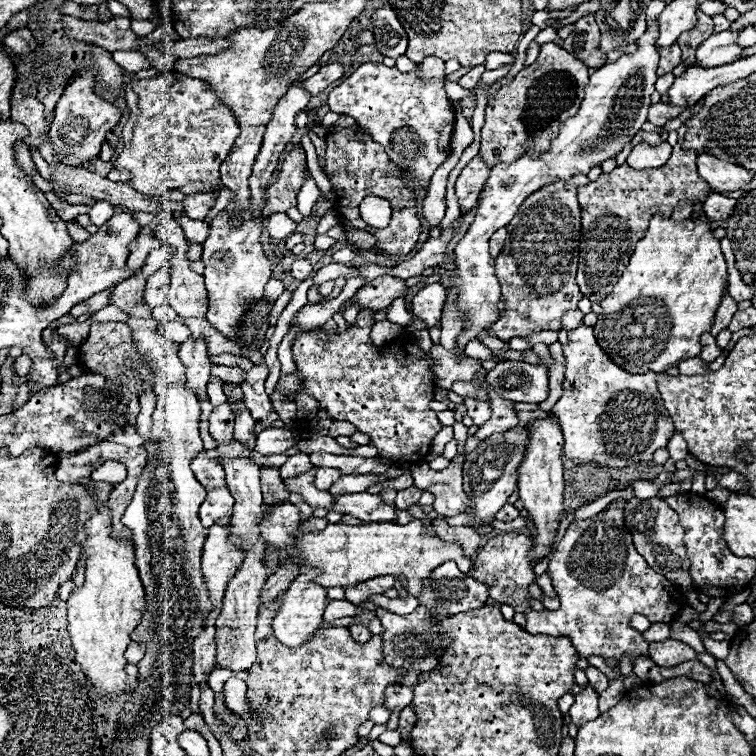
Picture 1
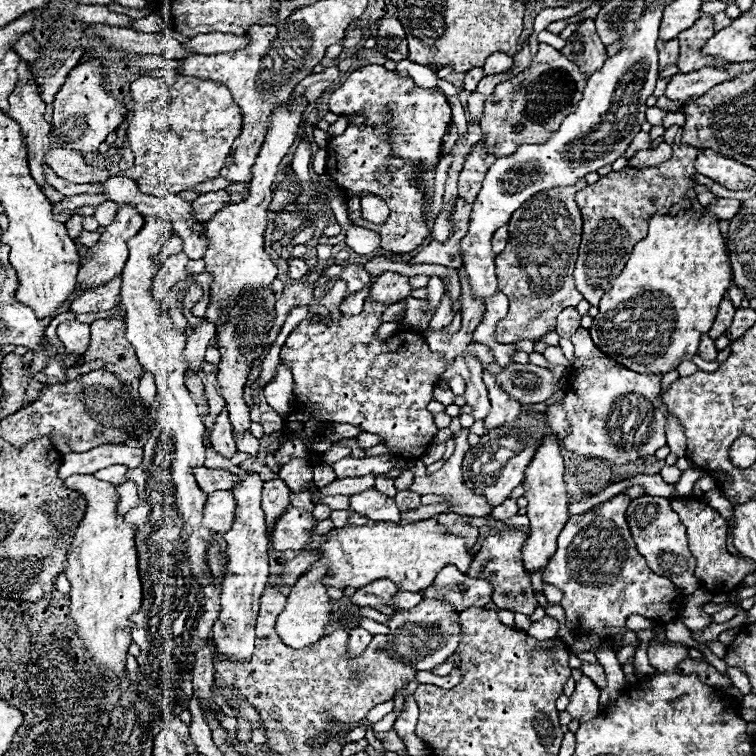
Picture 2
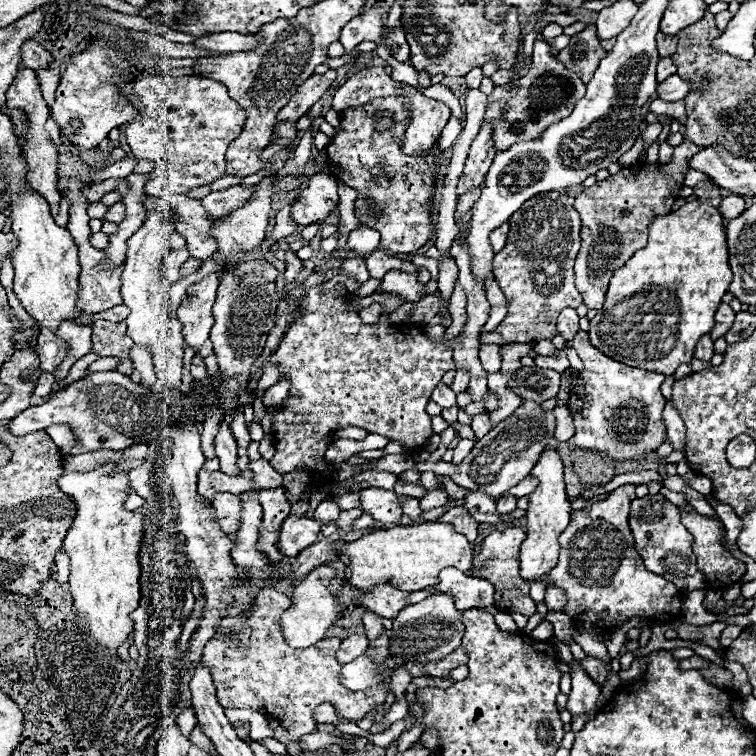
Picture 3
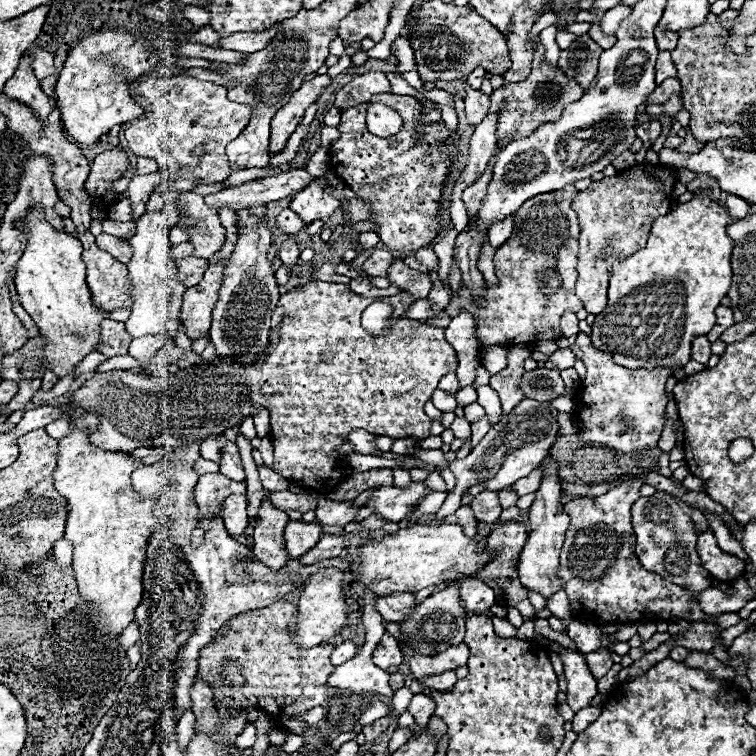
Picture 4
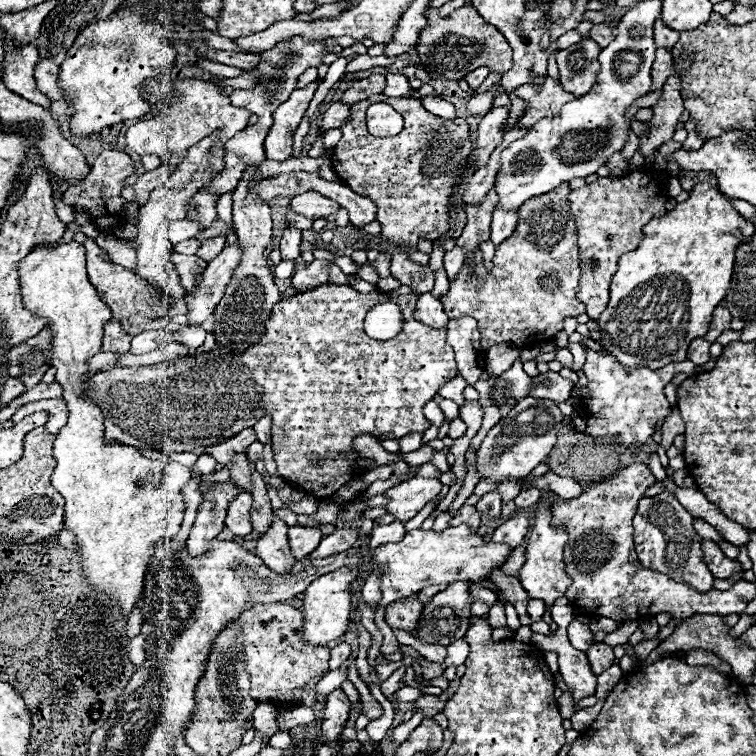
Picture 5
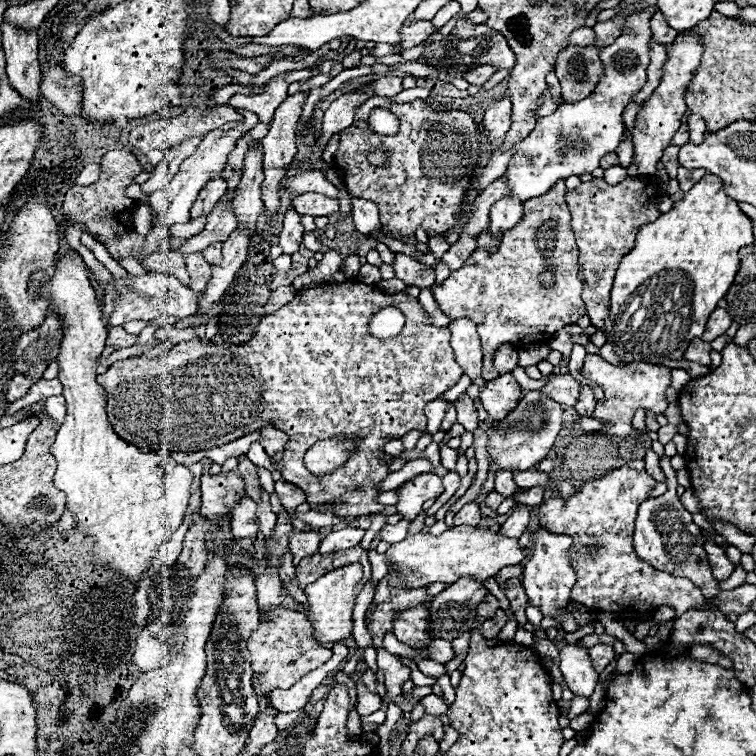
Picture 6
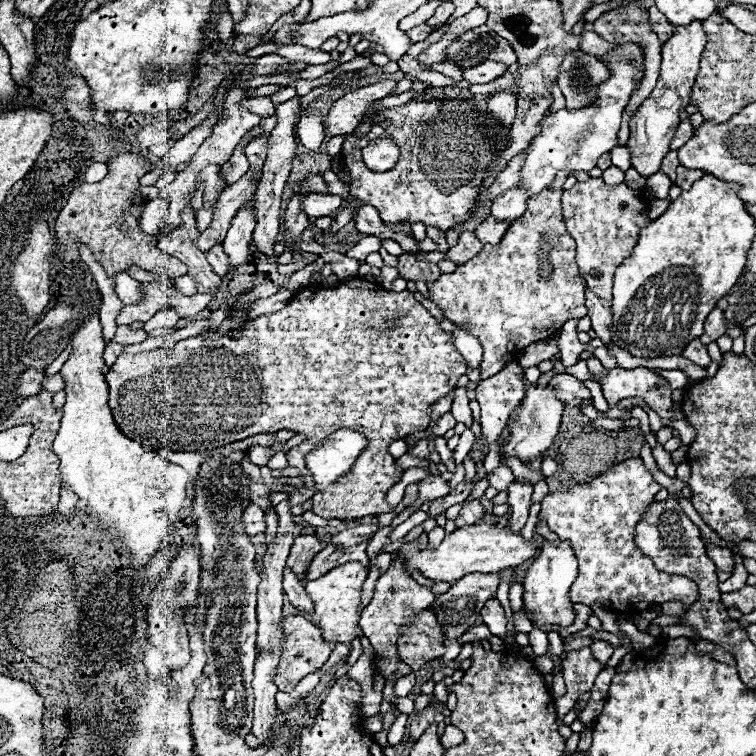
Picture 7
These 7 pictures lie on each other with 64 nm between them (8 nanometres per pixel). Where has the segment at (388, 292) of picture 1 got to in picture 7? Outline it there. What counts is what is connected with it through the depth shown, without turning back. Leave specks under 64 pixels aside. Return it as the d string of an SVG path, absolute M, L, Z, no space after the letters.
M402 254L398 258L398 272L400 272L400 278L404 280L424 280L424 282L434 282L440 276L438 264L418 260L412 254Z

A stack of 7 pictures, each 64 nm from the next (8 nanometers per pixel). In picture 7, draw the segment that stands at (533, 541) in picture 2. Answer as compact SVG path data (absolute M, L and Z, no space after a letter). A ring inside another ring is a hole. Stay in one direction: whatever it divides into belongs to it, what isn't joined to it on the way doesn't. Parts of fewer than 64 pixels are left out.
M548 540L542 542L540 554L534 558L524 576L524 608L532 612L532 624L542 632L560 632L558 628L566 628L574 624L574 604L568 598L568 590L578 576L578 564L574 552L568 542L560 542L558 546ZM558 626L558 628L556 628Z

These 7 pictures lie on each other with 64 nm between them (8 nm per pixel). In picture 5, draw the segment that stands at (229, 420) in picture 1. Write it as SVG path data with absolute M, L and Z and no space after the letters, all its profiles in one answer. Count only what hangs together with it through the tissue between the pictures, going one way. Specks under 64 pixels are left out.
M236 454L236 456L232 458L232 462L234 462L234 466L230 468L230 478L232 478L240 488L244 488L246 492L252 492L252 472L250 472L246 454Z

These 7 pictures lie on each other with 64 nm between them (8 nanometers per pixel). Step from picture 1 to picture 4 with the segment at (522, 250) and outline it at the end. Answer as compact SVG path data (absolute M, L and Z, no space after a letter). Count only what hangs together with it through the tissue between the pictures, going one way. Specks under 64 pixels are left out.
M568 186L560 192L548 192L546 196L534 196L526 200L520 210L514 214L514 232L506 244L502 244L494 254L494 266L498 284L486 286L482 292L484 302L476 304L474 296L468 294L464 286L460 286L458 294L452 294L446 312L454 318L458 312L470 312L478 320L478 336L484 346L490 344L534 344L540 340L556 340L562 336L560 318L564 312L582 310L582 302L574 294L574 286L578 280L576 262L578 262L578 220L576 212L570 208L572 198L576 196L576 188Z

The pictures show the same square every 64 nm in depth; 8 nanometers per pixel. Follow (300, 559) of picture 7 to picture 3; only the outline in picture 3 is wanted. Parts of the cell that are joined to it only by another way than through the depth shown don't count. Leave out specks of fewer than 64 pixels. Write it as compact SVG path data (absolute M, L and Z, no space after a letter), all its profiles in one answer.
M290 514L282 528L280 528L280 542L278 548L280 552L284 552L284 556L288 558L296 558L304 548L312 546L320 534L320 522L312 520L312 518L296 518L294 514Z

